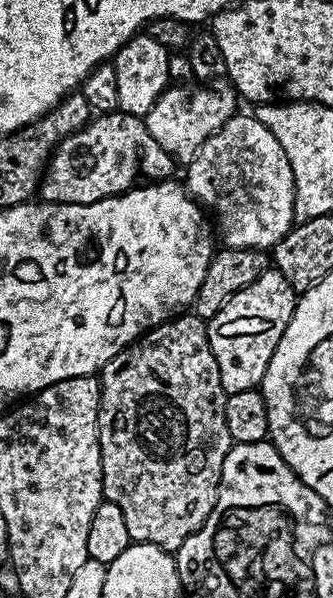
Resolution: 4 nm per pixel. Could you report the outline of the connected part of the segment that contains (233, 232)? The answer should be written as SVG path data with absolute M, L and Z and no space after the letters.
M235 113L223 127L212 133L212 137L208 137L208 141L204 141L204 145L200 145L196 157L185 164L184 171L186 190L195 203L212 212L217 234L220 239L222 234L221 242L225 246L269 252L295 226L294 178L292 165L288 165L288 153L284 153L280 141L272 137L272 129L264 126L257 114Z

